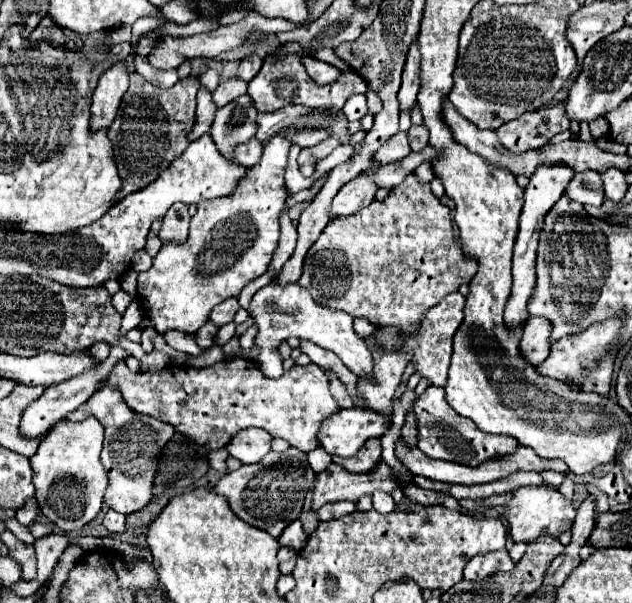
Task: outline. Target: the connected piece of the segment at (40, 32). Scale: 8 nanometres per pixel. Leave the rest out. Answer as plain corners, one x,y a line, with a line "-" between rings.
44,17
40,21
40,25
30,33
30,41
40,41
40,39
48,39
48,41
54,41
58,45
64,45
66,43
64,29
58,29
58,25
54,25
50,21
50,17

